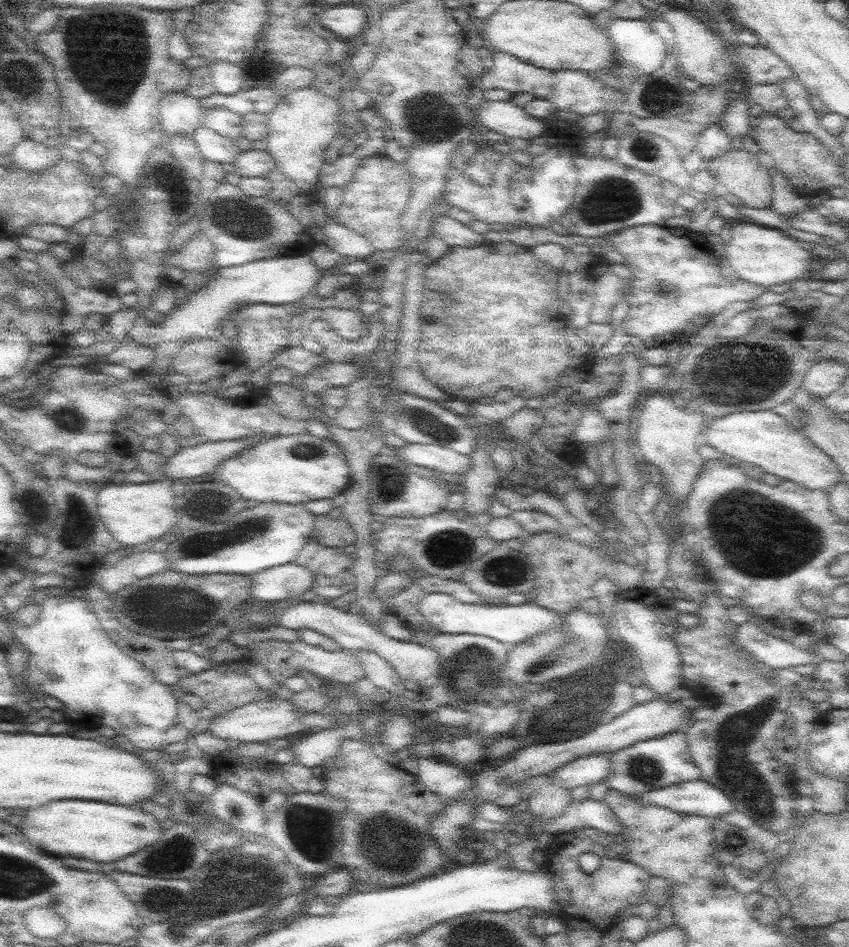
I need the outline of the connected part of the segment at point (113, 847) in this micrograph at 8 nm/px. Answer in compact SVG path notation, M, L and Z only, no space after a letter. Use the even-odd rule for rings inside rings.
M58 800L30 807L22 816L20 832L39 848L63 857L86 858L96 862L114 862L132 855L142 847L154 844L161 830L158 820L149 810L130 808L122 804L104 804L95 800Z

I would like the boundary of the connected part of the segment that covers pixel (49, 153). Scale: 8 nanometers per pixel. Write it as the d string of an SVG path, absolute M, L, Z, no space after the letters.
M24 137L20 143L11 150L14 163L28 173L42 173L50 169L58 159L64 158L56 147L48 147Z

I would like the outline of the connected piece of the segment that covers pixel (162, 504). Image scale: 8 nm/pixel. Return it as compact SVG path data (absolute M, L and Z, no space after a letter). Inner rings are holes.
M167 477L146 484L125 484L115 481L100 489L97 512L107 530L120 544L138 546L151 540L161 540L174 529L178 523L175 499L173 481Z

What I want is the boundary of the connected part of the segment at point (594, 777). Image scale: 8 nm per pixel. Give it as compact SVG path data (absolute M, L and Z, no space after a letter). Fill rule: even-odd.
M599 754L582 757L554 770L554 783L572 790L584 784L601 782L612 770L612 755Z

